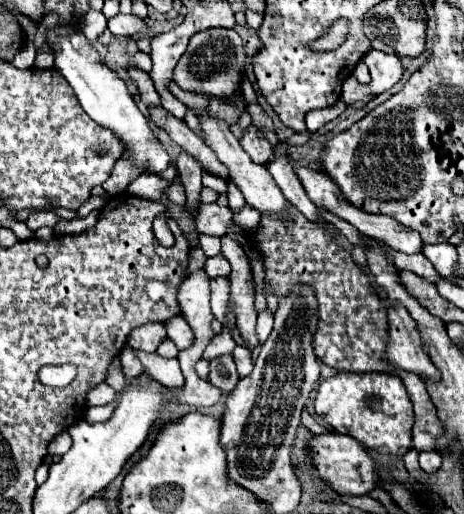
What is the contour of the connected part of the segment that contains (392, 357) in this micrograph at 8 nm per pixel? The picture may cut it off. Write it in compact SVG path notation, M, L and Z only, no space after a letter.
M387 304L387 312L389 312L389 344L385 352L387 362L395 368L415 372L421 378L429 376L433 380L439 380L437 368L423 352L421 336L419 336L419 328L415 326L415 320L407 314L403 306L391 308Z

